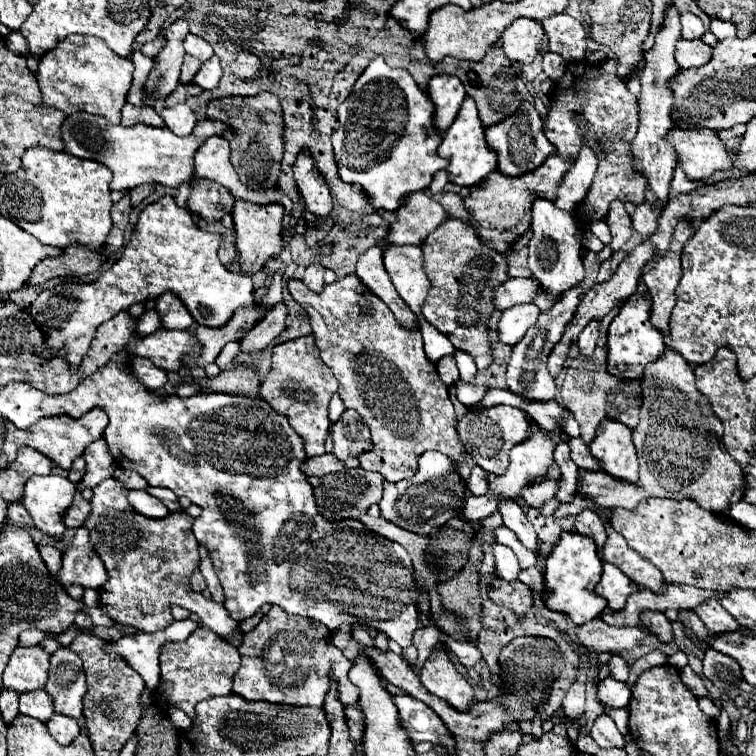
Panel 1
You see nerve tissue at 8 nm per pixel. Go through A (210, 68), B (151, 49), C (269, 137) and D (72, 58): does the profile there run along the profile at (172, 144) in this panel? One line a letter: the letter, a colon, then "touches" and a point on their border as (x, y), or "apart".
A: apart
B: apart
C: touches (220, 120)
D: touches (95, 114)

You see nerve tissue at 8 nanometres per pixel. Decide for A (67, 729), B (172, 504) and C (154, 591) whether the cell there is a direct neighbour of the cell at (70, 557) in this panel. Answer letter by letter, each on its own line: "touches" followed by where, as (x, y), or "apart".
A: apart
B: apart
C: touches (97, 555)

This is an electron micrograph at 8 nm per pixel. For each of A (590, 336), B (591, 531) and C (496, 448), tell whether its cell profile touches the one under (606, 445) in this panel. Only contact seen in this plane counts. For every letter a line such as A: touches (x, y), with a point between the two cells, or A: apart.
A: apart
B: apart
C: apart

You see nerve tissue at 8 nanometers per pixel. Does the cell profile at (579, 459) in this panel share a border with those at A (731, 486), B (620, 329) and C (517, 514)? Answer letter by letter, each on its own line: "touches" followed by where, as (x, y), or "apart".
A: touches (589, 469)
B: apart
C: apart

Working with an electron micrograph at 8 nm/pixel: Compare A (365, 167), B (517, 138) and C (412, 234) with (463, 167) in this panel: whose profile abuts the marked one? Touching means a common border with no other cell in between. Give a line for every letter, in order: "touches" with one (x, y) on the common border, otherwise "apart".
A: touches (440, 155)
B: touches (490, 149)
C: apart

